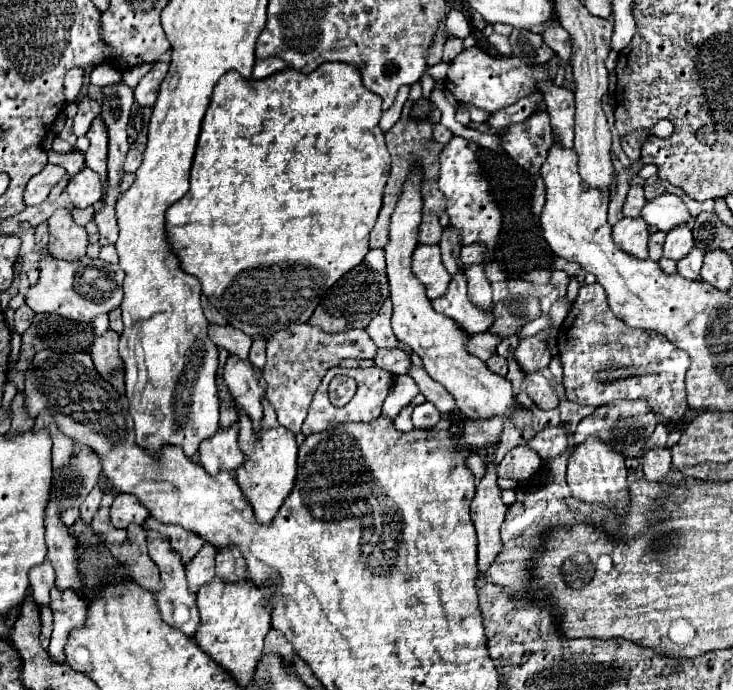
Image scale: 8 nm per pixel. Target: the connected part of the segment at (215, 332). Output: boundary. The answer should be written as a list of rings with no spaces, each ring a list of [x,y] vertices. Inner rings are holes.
[[[208,324],[208,336],[216,346],[226,348],[230,354],[240,356],[242,360],[248,358],[248,350],[252,344],[252,336],[240,332],[238,328],[232,328],[230,324],[218,326],[218,324]]]

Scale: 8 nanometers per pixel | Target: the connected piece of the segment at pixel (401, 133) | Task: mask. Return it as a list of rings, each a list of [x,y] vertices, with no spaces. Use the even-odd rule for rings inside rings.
[[[402,116],[388,132],[386,132],[386,146],[388,152],[392,156],[392,170],[390,170],[390,178],[388,184],[384,188],[384,206],[380,210],[378,222],[374,226],[374,230],[370,232],[370,248],[384,248],[388,242],[388,224],[390,224],[390,214],[402,194],[402,184],[406,180],[406,176],[410,174],[412,168],[412,160],[420,160],[422,172],[424,172],[424,182],[422,182],[422,198],[424,198],[424,222],[422,226],[430,226],[432,228],[432,216],[440,216],[442,210],[446,208],[446,200],[444,194],[438,190],[438,170],[440,170],[440,152],[444,150],[444,144],[438,144],[434,140],[434,132],[432,132],[432,124],[430,122],[416,122],[410,116]],[[430,216],[430,218],[428,218]]]

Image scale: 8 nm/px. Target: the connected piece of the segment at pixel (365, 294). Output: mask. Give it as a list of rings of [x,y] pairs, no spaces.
[[[362,262],[360,266],[356,266],[348,274],[344,274],[332,286],[332,290],[326,292],[326,296],[322,298],[322,302],[318,304],[318,308],[314,310],[314,314],[310,316],[308,322],[312,326],[320,326],[322,330],[334,332],[334,334],[350,330],[350,328],[366,328],[368,322],[376,316],[376,312],[380,312],[386,298],[388,298],[386,274],[372,270],[366,262]]]

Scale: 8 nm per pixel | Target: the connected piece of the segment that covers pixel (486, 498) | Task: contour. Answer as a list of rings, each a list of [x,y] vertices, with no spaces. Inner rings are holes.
[[[492,440],[486,444],[488,470],[486,476],[476,486],[476,496],[472,500],[472,522],[478,534],[478,570],[488,570],[494,558],[502,550],[500,542],[500,526],[508,512],[506,504],[500,498],[498,474],[494,466],[494,452],[500,440]]]

